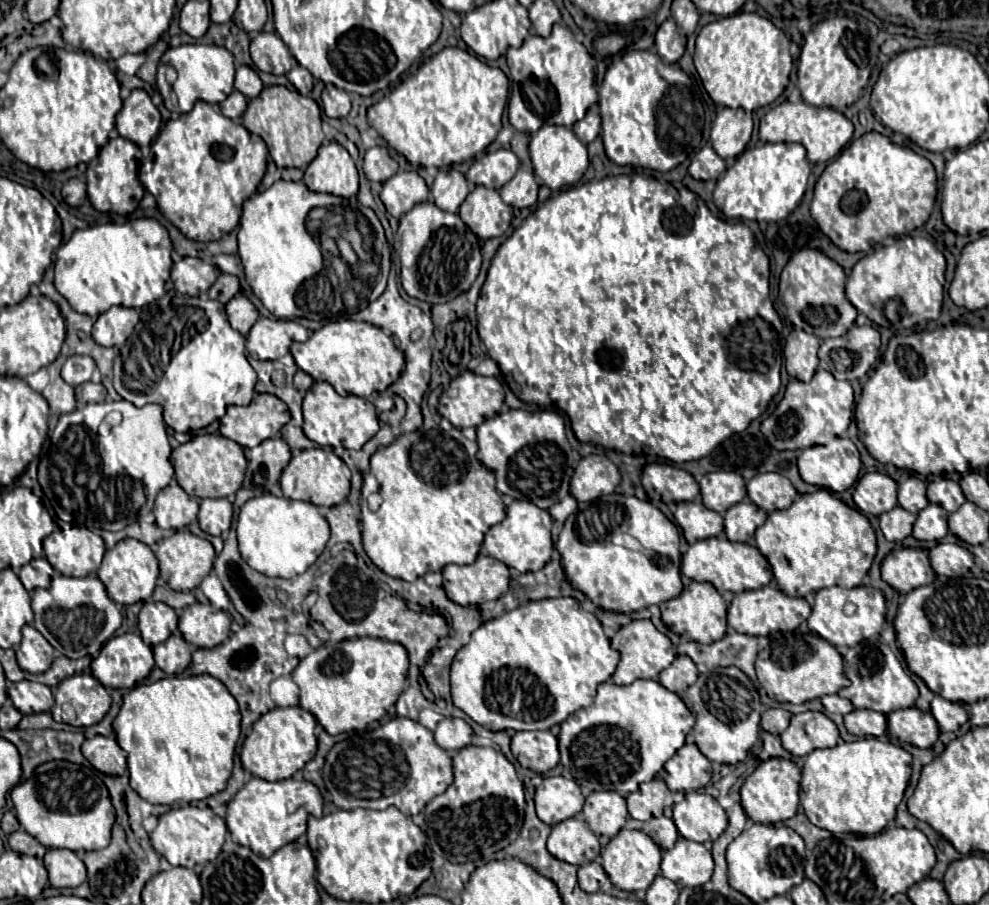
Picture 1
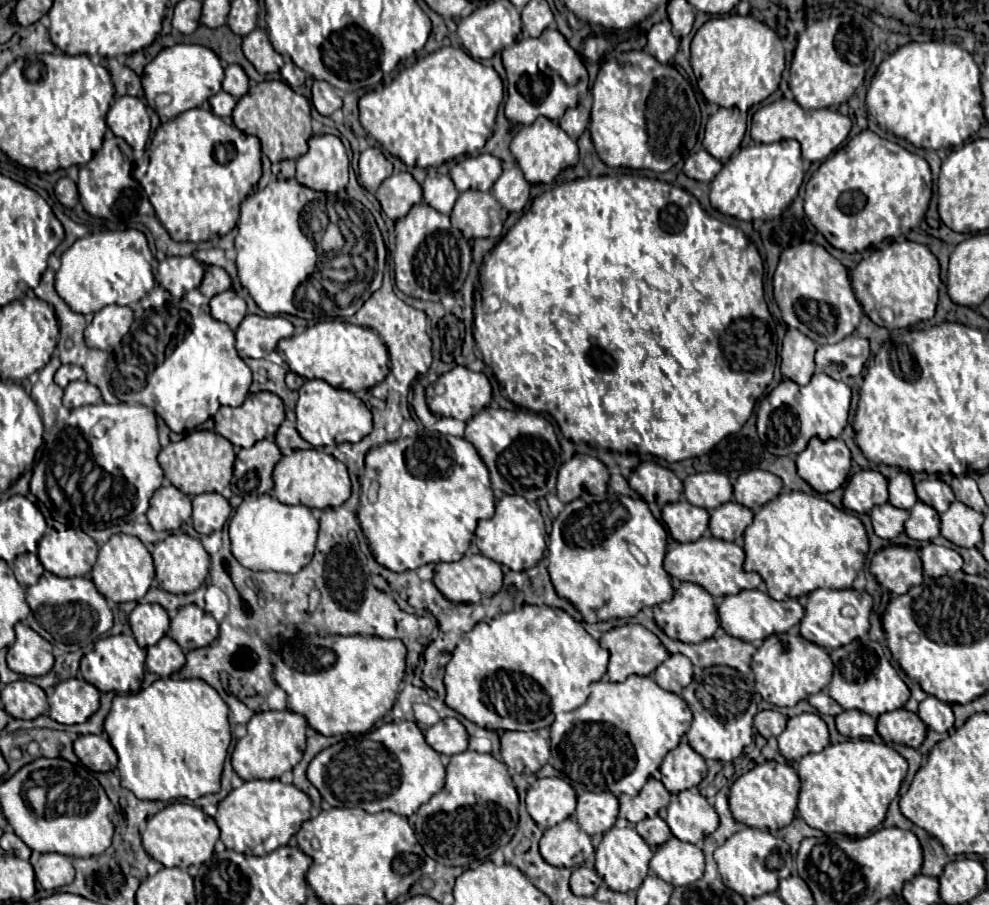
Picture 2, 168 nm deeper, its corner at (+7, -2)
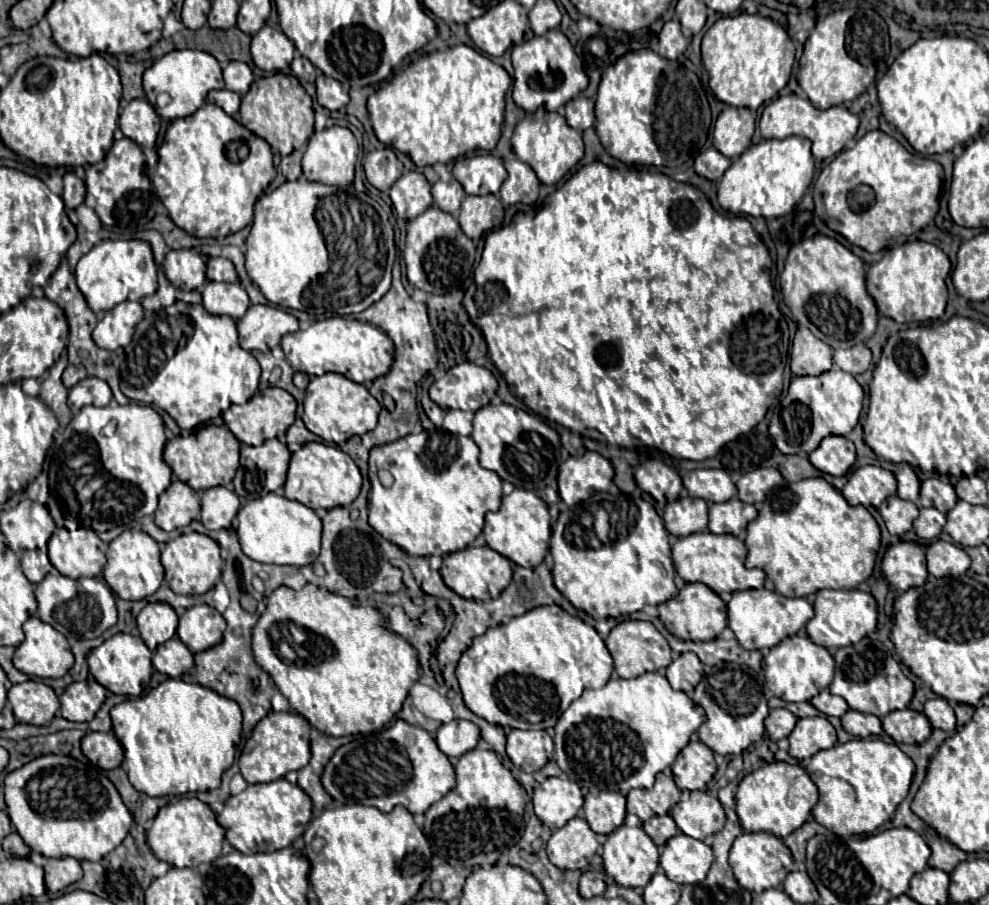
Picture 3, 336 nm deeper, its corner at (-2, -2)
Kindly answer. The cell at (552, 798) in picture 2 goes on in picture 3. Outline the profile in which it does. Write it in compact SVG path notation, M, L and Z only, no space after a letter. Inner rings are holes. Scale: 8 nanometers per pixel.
M547 778L533 794L537 818L551 830L565 826L583 806L583 794L577 782L569 778Z

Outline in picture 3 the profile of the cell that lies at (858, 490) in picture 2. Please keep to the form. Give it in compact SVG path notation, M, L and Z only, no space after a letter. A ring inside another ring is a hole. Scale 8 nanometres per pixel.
M863 466L849 474L841 492L851 506L857 506L859 500L863 506L879 506L885 498L897 492L897 480L881 466Z

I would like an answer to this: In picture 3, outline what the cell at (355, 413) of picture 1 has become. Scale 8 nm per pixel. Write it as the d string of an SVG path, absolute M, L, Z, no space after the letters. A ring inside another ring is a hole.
M327 372L323 376L311 378L305 394L305 414L303 422L305 426L321 436L329 443L340 444L355 436L355 434L365 434L377 426L377 416L379 416L379 402L369 394L369 390L363 384L357 384L343 374L337 372Z

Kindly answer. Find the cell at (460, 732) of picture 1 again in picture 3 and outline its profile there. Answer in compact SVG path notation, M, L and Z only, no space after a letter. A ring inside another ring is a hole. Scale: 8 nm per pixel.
M453 720L441 724L435 734L437 746L447 756L463 756L479 742L479 728L469 720Z

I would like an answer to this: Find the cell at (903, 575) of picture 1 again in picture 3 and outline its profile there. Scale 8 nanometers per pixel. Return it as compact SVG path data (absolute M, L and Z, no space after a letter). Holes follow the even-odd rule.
M915 542L893 544L883 556L881 570L887 582L899 592L905 592L909 588L919 588L927 580L925 548Z

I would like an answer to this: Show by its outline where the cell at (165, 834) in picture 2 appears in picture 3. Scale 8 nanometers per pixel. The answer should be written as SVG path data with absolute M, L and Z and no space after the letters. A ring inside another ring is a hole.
M181 798L175 804L163 806L147 830L147 844L153 854L175 868L197 868L201 862L213 862L221 854L223 840L225 830L211 808L197 798Z

